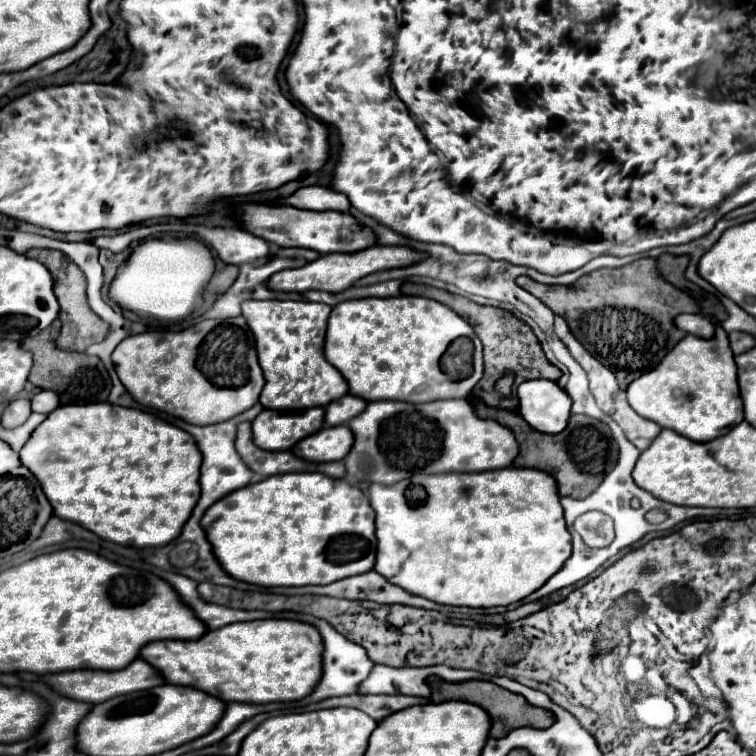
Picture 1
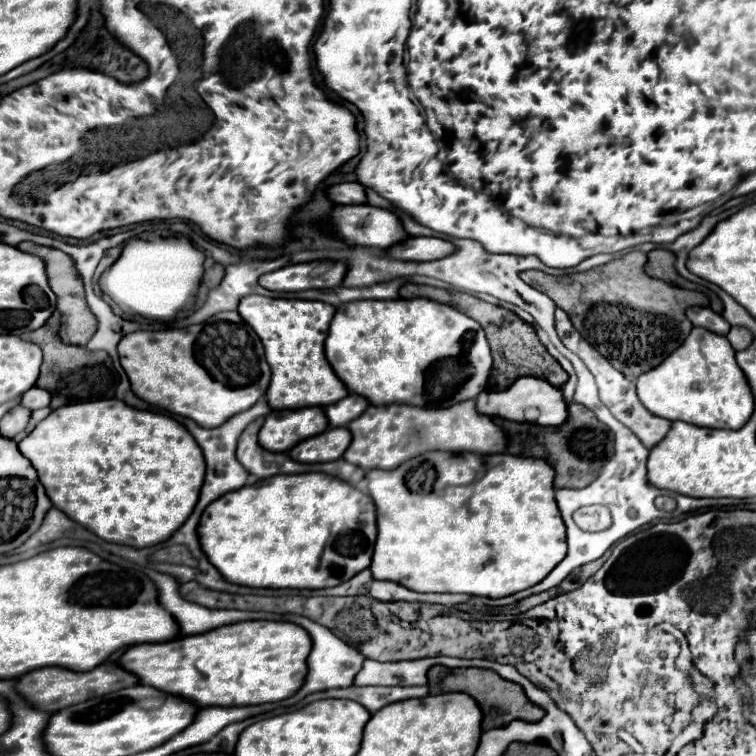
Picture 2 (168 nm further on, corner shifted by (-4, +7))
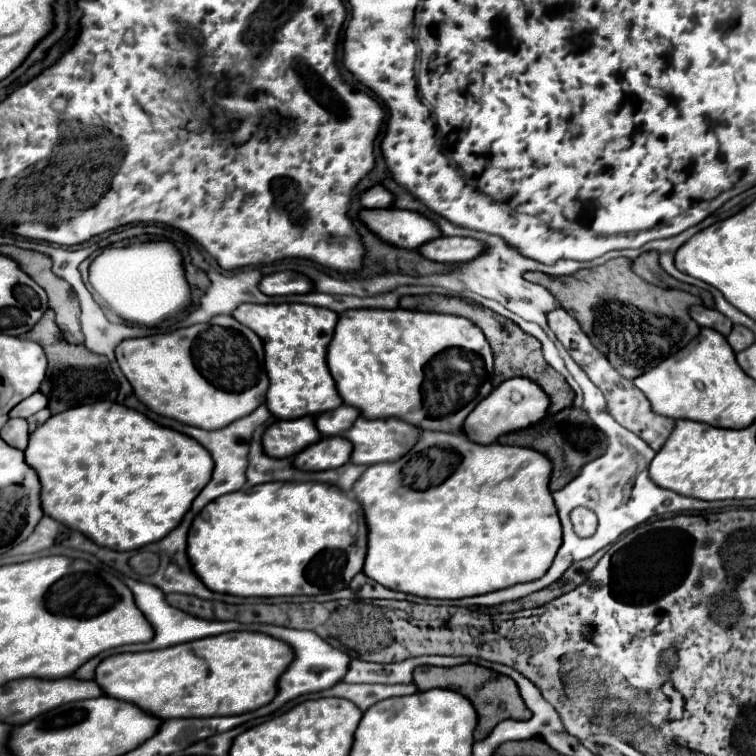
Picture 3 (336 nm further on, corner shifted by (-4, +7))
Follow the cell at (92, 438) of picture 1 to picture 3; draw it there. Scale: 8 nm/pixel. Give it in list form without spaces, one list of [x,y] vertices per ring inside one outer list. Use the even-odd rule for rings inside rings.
[[[114,401],[78,405],[52,415],[44,425],[30,433],[24,455],[26,463],[34,467],[40,477],[44,513],[62,525],[84,533],[96,541],[96,545],[114,551],[134,551],[164,539],[164,535],[178,527],[214,469],[212,457],[196,439],[162,427],[146,415]]]

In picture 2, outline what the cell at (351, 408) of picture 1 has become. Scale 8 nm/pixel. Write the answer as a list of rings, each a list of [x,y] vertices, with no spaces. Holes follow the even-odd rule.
[[[348,395],[342,401],[328,405],[324,411],[330,427],[346,427],[352,419],[362,415],[366,407],[368,407],[366,399],[360,399],[360,395]]]

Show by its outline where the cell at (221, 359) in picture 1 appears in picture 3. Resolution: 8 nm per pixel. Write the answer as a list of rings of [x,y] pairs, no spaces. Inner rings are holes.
[[[216,315],[208,323],[170,333],[124,339],[116,347],[116,359],[144,405],[200,429],[222,429],[246,417],[266,401],[270,385],[260,337],[232,315]]]

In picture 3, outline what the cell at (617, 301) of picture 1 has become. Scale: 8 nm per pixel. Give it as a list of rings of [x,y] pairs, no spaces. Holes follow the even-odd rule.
[[[618,257],[600,267],[582,269],[568,277],[552,277],[544,273],[524,273],[524,279],[546,287],[558,303],[580,323],[592,345],[612,363],[612,367],[626,379],[654,369],[682,347],[686,347],[700,331],[688,315],[688,307],[700,305],[702,299],[676,289],[662,289],[644,283],[632,271],[632,259]]]

